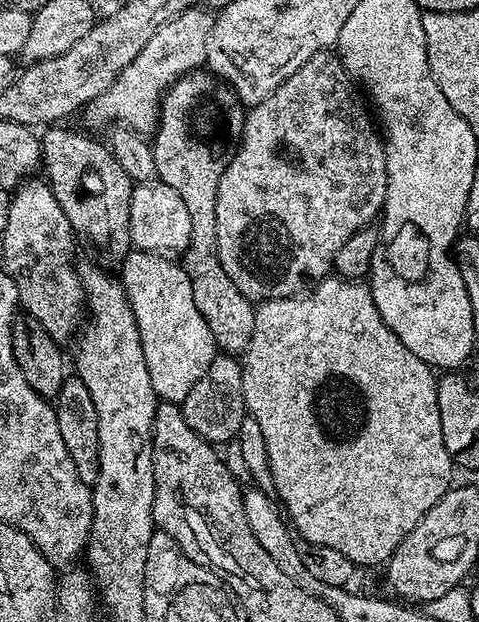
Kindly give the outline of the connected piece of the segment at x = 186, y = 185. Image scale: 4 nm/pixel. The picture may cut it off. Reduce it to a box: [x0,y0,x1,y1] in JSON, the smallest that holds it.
[152,68,255,355]

